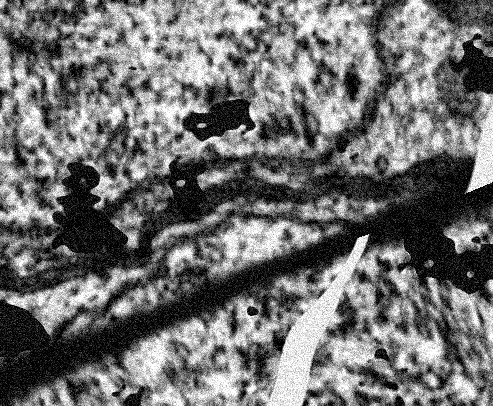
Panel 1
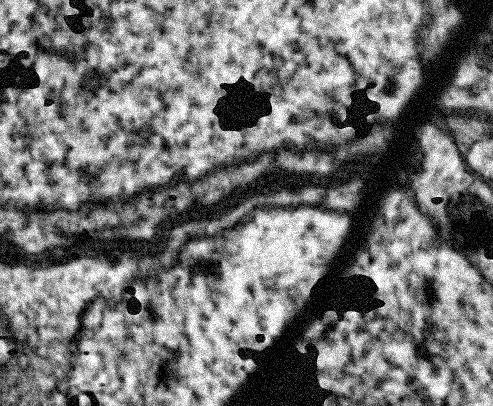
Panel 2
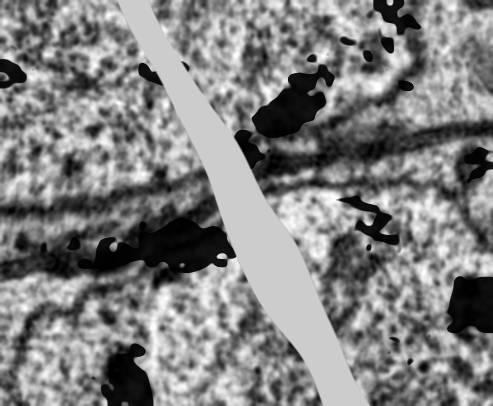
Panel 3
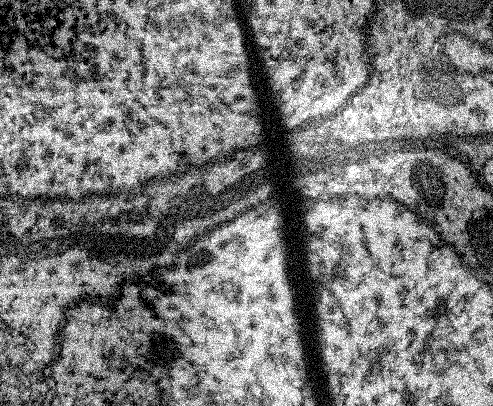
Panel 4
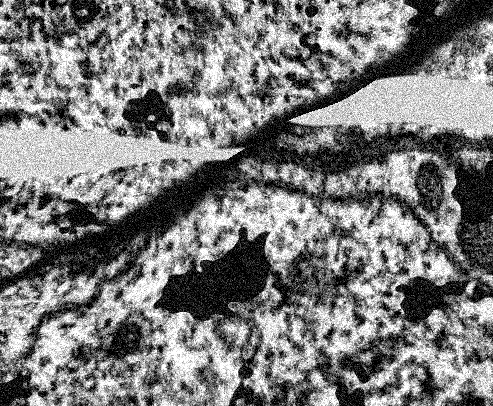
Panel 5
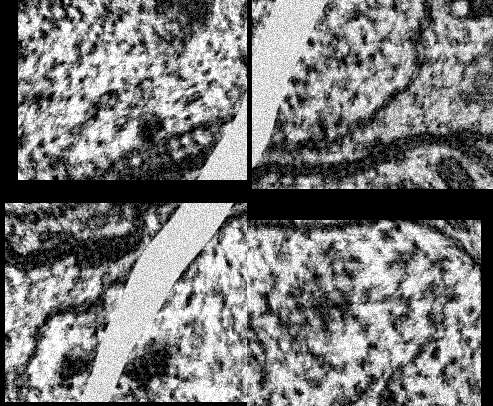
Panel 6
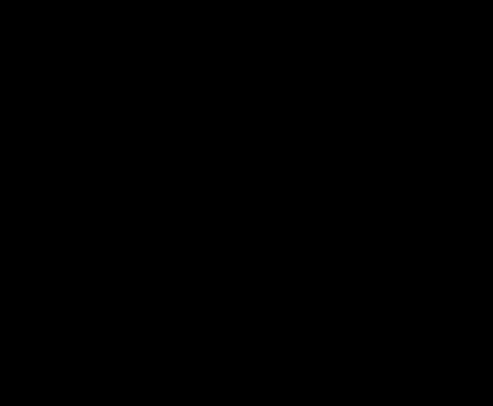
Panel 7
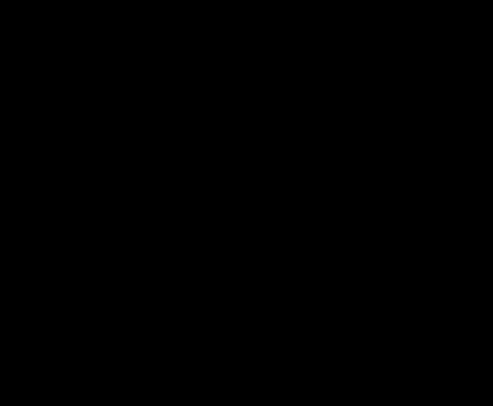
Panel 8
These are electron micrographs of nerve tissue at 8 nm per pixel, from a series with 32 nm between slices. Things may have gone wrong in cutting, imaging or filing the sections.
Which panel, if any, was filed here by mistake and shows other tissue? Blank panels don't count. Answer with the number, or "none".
none

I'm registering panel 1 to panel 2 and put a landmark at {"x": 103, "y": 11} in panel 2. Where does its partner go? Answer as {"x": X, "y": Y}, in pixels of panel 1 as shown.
{"x": 76, "y": 4}

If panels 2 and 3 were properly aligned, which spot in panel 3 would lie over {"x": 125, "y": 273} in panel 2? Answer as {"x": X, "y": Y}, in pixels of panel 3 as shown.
{"x": 81, "y": 283}

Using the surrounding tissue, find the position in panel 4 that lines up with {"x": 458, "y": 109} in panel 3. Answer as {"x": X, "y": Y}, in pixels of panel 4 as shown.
{"x": 401, "y": 119}

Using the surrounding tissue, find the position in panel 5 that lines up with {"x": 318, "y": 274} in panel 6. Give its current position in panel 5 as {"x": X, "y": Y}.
{"x": 326, "y": 249}

